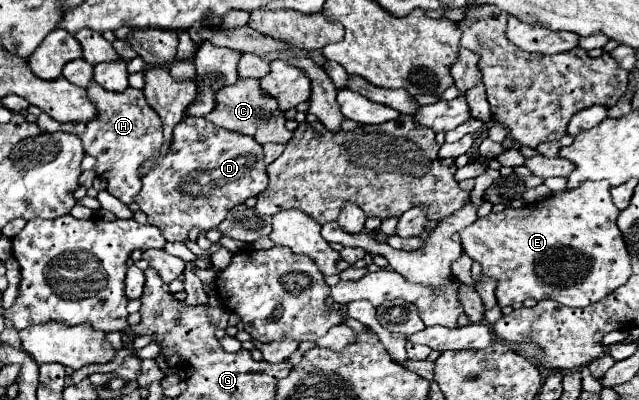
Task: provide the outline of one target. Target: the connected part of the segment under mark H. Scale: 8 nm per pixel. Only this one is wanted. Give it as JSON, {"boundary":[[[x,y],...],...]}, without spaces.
{"boundary":[[[92,80],[92,84],[88,84],[88,98],[92,98],[92,104],[96,104],[96,120],[90,120],[88,124],[60,124],[42,112],[38,116],[38,126],[44,132],[76,134],[82,140],[84,152],[96,158],[94,170],[100,178],[106,180],[106,190],[124,204],[132,204],[134,196],[142,188],[140,166],[144,160],[160,156],[160,148],[164,144],[162,120],[148,106],[142,90],[136,88],[126,88],[124,92],[108,92]]]}

